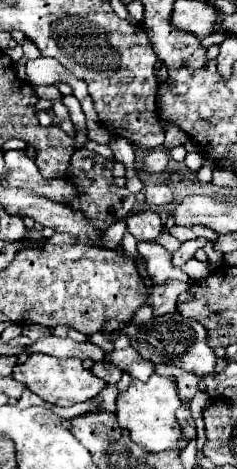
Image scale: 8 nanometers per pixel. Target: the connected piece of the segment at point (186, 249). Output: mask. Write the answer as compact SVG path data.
M193 239L193 241L185 241L181 243L181 247L173 253L173 265L181 267L185 261L189 261L197 249L201 249L207 241L205 239Z

